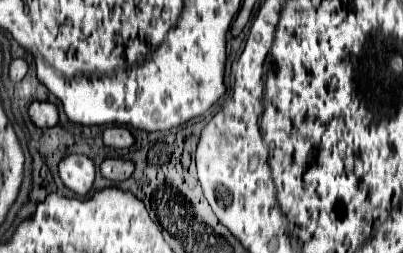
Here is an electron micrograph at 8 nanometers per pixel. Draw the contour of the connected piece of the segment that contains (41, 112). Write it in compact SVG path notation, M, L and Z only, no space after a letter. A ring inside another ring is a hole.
M35 101L31 103L29 107L29 117L33 119L33 123L37 127L55 127L59 123L59 111L57 111L57 105L55 103L49 103L49 101Z

